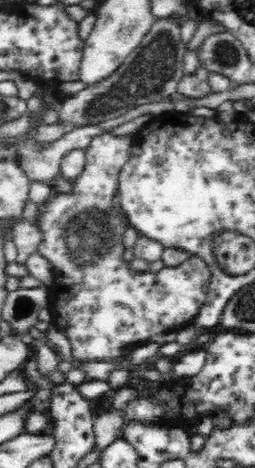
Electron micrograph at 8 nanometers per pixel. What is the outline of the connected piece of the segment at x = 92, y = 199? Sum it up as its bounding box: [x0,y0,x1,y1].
[33,130,211,360]

